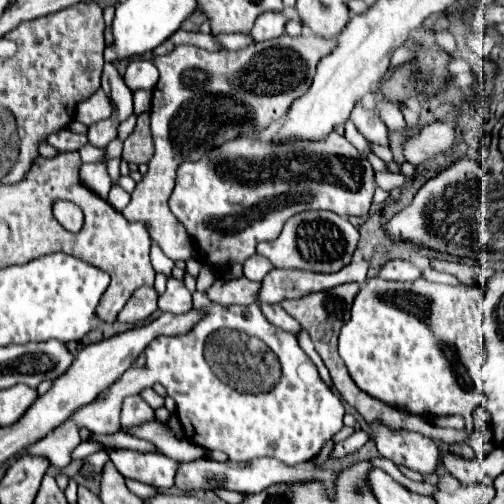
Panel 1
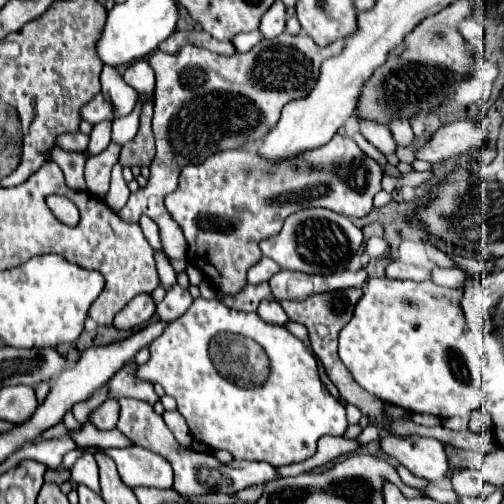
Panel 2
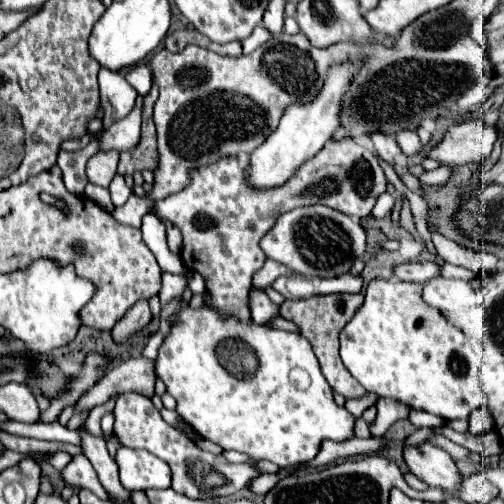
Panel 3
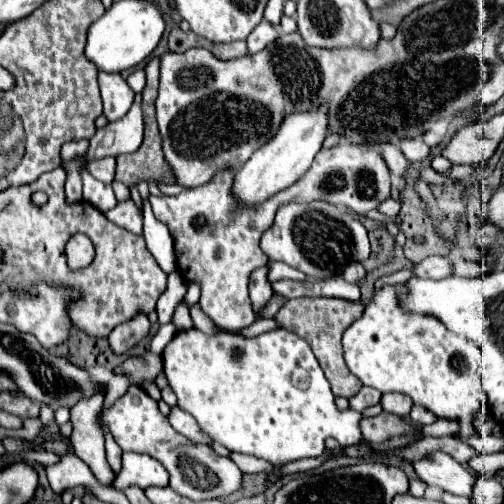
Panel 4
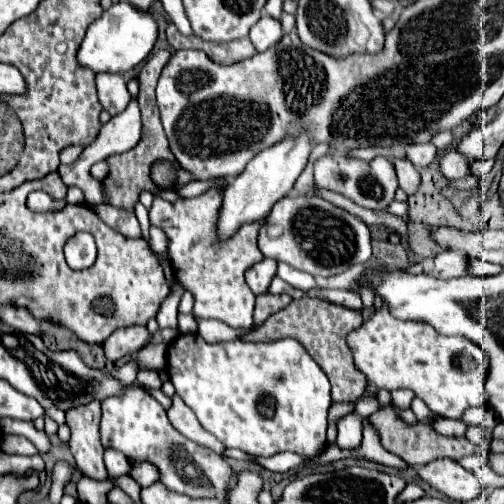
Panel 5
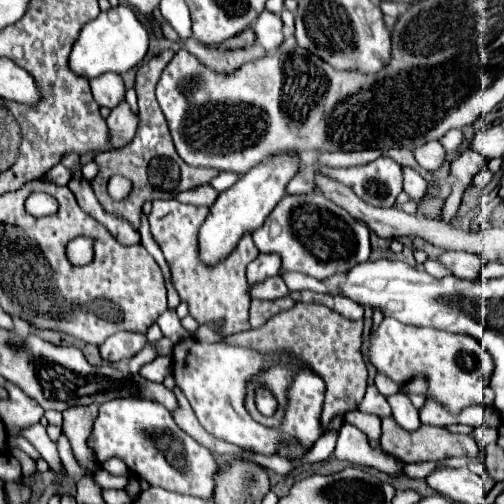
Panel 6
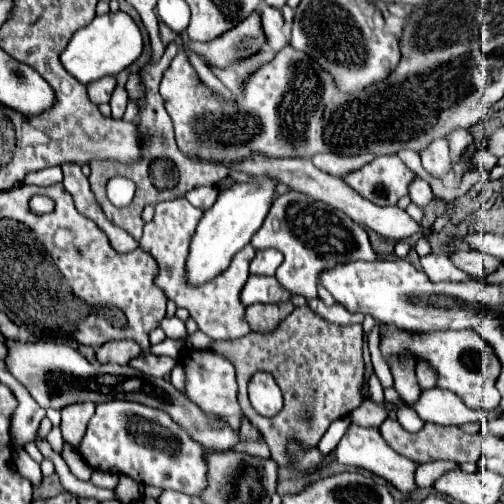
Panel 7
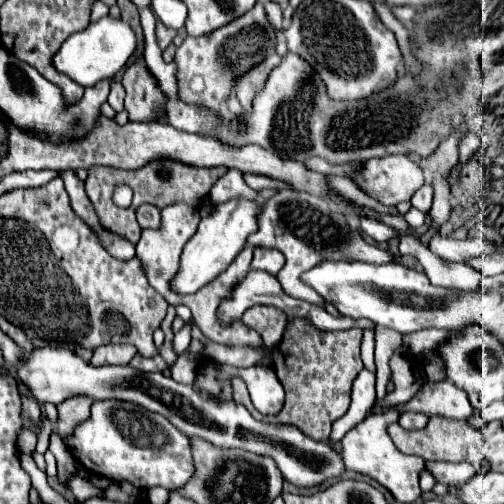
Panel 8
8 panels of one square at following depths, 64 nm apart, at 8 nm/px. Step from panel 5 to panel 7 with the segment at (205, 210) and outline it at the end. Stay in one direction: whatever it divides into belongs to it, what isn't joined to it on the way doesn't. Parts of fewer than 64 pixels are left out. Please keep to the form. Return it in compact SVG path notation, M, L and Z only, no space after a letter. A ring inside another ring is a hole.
M178 198L170 202L160 202L154 206L154 220L144 224L144 234L140 238L140 248L148 252L156 264L158 274L154 278L154 284L166 294L168 300L172 300L176 306L182 306L190 310L190 316L196 320L198 328L210 336L212 340L236 340L244 338L252 332L248 322L244 320L244 306L240 304L240 288L246 284L248 278L248 266L254 256L254 248L248 244L242 248L230 262L230 268L210 280L208 284L202 284L200 288L188 288L184 276L186 276L186 256L188 256L188 244L190 238L202 218L202 210L194 208L188 200Z

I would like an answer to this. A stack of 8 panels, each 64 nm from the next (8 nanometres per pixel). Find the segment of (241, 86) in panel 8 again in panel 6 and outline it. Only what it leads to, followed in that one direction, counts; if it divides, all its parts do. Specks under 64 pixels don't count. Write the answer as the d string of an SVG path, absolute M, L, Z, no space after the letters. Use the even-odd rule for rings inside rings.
M188 38L184 44L182 44L188 52L192 52L204 66L208 66L212 72L216 74L234 74L240 66L252 62L252 60L258 60L262 58L264 54L268 54L262 46L254 44L254 46L248 46L244 50L232 50L232 52L216 52L216 50L210 50L206 48L204 44L200 44L198 40L194 38Z

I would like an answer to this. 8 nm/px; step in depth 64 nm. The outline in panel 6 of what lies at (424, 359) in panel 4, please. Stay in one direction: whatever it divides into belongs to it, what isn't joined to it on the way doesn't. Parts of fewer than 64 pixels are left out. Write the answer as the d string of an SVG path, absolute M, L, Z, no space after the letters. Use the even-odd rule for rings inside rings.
M384 318L376 336L370 338L368 356L374 368L390 376L396 384L424 376L430 386L428 396L434 396L452 412L460 412L462 408L476 404L486 408L494 406L494 392L490 390L494 360L474 336L452 334L436 328L412 328L398 320Z

